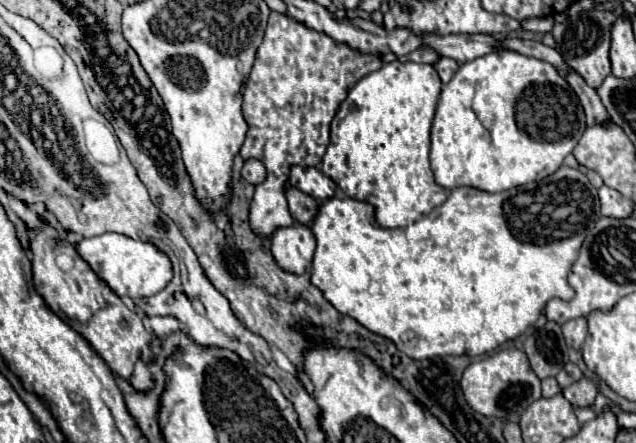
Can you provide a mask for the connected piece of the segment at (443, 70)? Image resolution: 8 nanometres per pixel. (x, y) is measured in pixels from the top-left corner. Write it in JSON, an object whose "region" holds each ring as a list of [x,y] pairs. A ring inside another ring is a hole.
{"region":[[[440,58],[434,68],[436,68],[442,84],[448,84],[450,78],[454,76],[454,72],[458,70],[458,64],[456,64],[456,60],[452,60],[452,58]]]}

